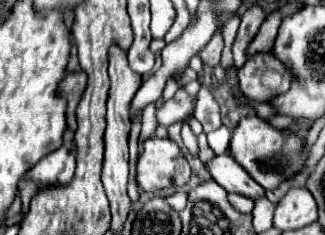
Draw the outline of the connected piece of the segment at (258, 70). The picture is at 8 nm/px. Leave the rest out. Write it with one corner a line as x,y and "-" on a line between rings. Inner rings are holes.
271,53
257,55
238,70
239,86
243,94
265,103
269,97
285,93
291,85
291,73

